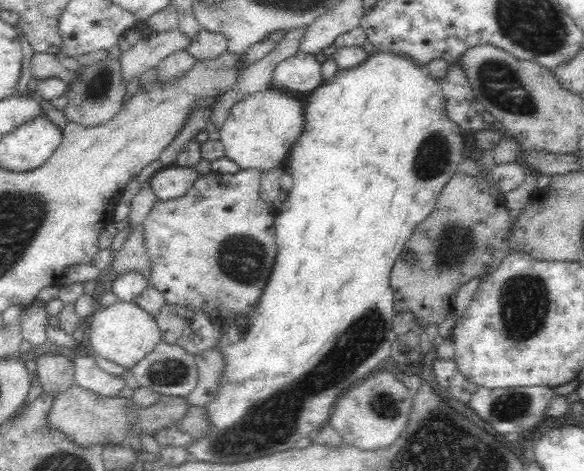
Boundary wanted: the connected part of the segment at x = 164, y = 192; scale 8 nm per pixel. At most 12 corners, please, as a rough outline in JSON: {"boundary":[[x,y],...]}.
{"boundary":[[171,164],[149,181],[159,201],[183,196],[201,176]]}

